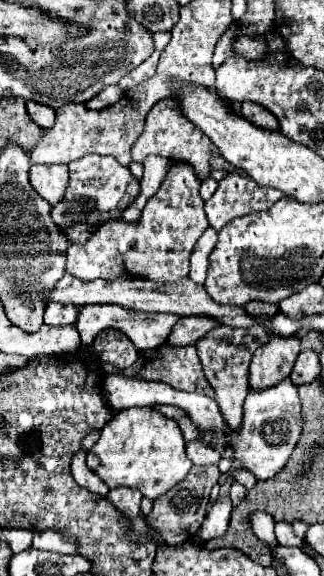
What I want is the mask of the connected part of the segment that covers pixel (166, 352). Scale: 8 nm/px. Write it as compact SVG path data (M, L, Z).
M161 345L157 349L151 351L141 351L139 359L133 363L135 367L129 367L127 371L117 371L113 365L103 365L103 369L107 373L123 373L127 377L141 377L147 381L161 381L167 383L179 391L189 391L189 393L203 393L207 397L213 397L213 389L209 387L203 369L201 369L201 361L197 357L195 345L187 345L187 347L169 347L169 345Z

